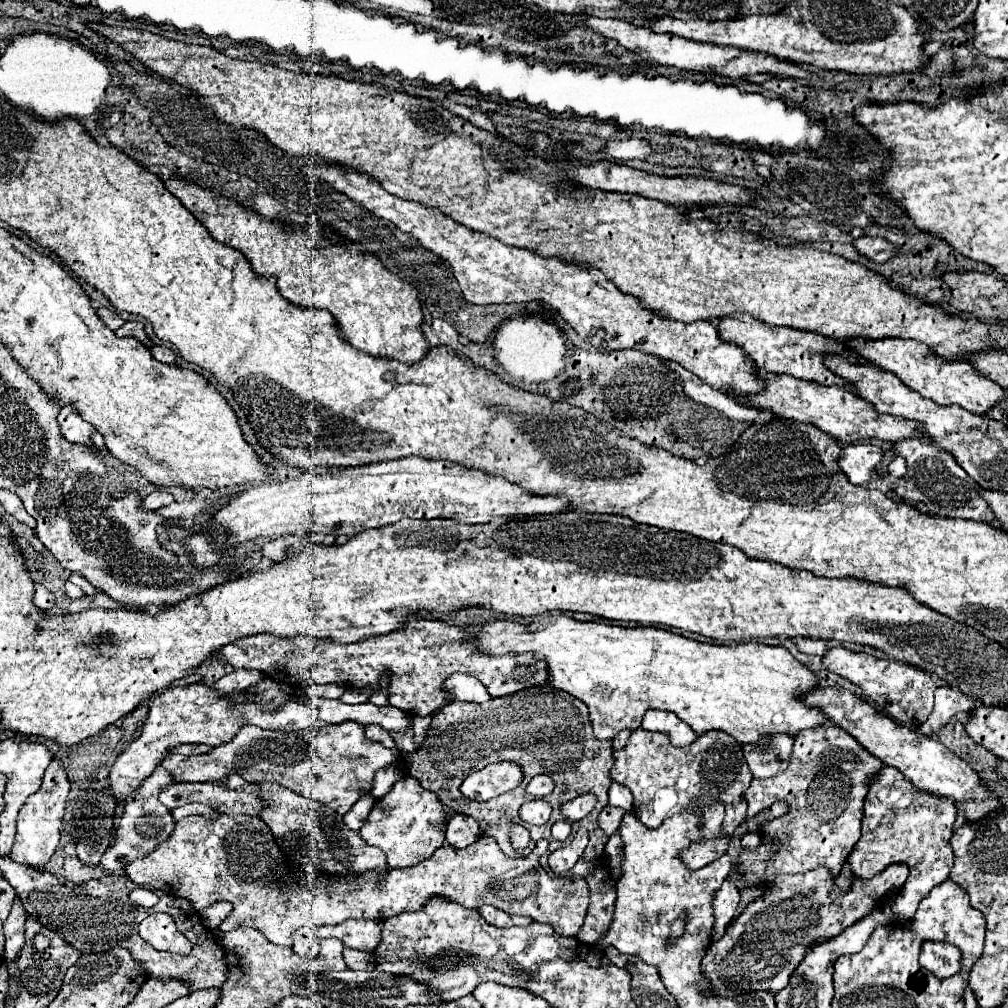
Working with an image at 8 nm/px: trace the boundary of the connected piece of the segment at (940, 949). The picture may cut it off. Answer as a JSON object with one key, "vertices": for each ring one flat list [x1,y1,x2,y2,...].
{"vertices":[[925,942,921,948,921,966,931,970,937,978,953,976,959,970,961,952,951,944]]}

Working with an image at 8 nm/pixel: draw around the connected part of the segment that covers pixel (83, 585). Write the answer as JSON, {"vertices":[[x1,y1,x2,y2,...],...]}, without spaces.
{"vertices":[[71,574,71,576,69,576,69,582,77,584,87,596,95,596,95,594,97,594,97,588,93,588,93,586,91,586,83,576,79,576,79,574]]}

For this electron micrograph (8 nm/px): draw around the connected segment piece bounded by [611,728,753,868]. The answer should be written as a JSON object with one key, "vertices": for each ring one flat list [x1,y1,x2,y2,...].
{"vertices":[[637,728,629,736,627,746,615,752,615,766,611,768,611,778,631,790,633,812,647,828,657,828,665,818,687,808,693,798,697,798,701,806,721,800,725,804,721,836,715,840,705,840,703,844,693,844,681,854,689,868,703,868,705,864,725,854,729,838,743,824,747,816,745,790,749,788,753,776,749,772,749,766,745,764,741,744,721,730,709,730,697,736,695,742,691,742,689,746,677,748,671,744,669,734]]}

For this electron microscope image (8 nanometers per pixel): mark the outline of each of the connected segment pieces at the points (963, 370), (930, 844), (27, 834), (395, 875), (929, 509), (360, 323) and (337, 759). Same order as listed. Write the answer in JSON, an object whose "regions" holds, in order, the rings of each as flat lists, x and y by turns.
{"regions":[[[885,338,885,340,853,340,849,344,853,352,857,352,863,360,869,360,871,364,889,370,897,374,905,386,919,392,923,398,933,400,941,406,959,404,961,408,973,412,973,414,987,414,993,406,997,406,1005,396,1007,390,1003,390,993,380,979,376,979,372,969,362,957,362,949,364,949,360,937,360,935,356,929,356,929,348,917,340,901,340,901,338]],[[885,766,879,780,873,782,873,788,865,798,861,838,847,860,855,876,861,878,875,876,885,868,885,864,909,864,910,872,904,888,890,905,897,920,911,920,919,902,949,878,953,868,949,838,953,834,955,818,957,808,953,808,953,800,941,800,929,792,921,792,893,766]],[[53,760,45,770,41,788,35,794,31,794,19,810,15,842,13,842,13,848,11,848,11,854,9,854,9,858,13,862,25,864,25,866,31,866,31,868,39,868,39,870,45,868,45,864,51,860,51,856,53,856,53,852,59,844,59,832,61,832,67,794,69,794,69,780,63,772,61,762]],[[219,814,217,818,205,818,205,816,189,816,175,824,173,836,163,840,149,856,141,860,133,860,125,866,127,876,137,886,149,886,151,890,161,890,165,894,181,896,191,900,197,912,203,912,207,906,215,902,231,902,233,912,221,922,219,930,229,932,239,926,251,926,259,930,267,940,279,946,291,946,291,936,297,928,303,926,325,926,325,924,341,924,341,920,349,918,363,918,363,920,377,920,377,916,389,918,393,914,411,912,417,908,423,908,423,904,431,896,449,896,449,900,457,900,465,908,479,908,483,904,491,904,507,914,517,916,529,916,535,922,551,924,557,934,561,936,577,936,579,928,583,926,583,918,589,906,589,888,585,886,585,880,575,876,557,876,551,878,539,864,539,856,545,854,547,840,539,840,537,848,527,858,507,858,497,842,493,838,479,838,477,842,469,844,467,848,451,848,449,844,443,844,443,848,437,848,431,858,423,860,421,864,401,868,401,870,387,870,387,884,377,888,377,876,373,872,365,872,361,876,309,876,301,878,291,884,289,888,289,870,283,866,283,856,263,820,257,816,229,816]],[[903,440,901,444,893,446,893,452,905,456,907,460,907,474,899,478,893,486,893,492,899,498,913,502,913,506,925,514,993,524,993,514,989,512,989,506,977,496,977,482,957,464,957,460,949,452,933,444,921,444,919,440]],[[183,178,165,180,165,186,217,242,239,250,257,276,277,278,277,290,285,300,301,308,329,310,341,338,357,350,403,364,415,364,431,350,421,330,423,312,417,290,383,268,373,254,361,252,355,244,351,244,351,248,341,248,337,240,325,238,319,228,285,228,283,224,259,216,251,208,239,206]],[[315,720,301,732,275,732,243,724,229,744,221,744,199,756,179,758,177,754,169,754,161,760,161,766,179,782,217,782,231,772,241,774,249,784,273,780,345,814,361,796,371,794,375,772,396,763,398,758,397,750,367,740,365,727,357,722,327,724]]]}

